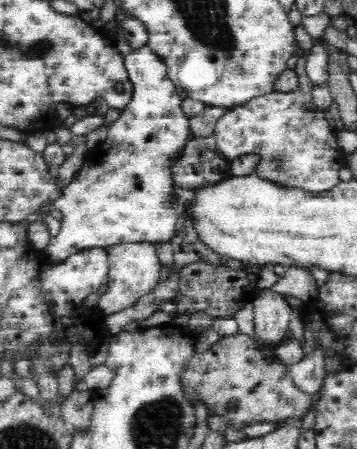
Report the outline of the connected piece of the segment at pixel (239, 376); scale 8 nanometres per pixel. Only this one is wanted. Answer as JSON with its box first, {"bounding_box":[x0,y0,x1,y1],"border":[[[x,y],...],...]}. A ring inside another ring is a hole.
{"bounding_box":[182,332,312,428],"border":[[[237,332],[221,337],[206,354],[194,354],[182,372],[182,383],[190,401],[200,395],[206,401],[210,415],[222,416],[234,428],[252,421],[302,420],[312,408],[312,395],[294,385],[286,367],[278,358],[263,360],[254,339]],[[231,402],[236,402],[233,409],[228,407]]]}

